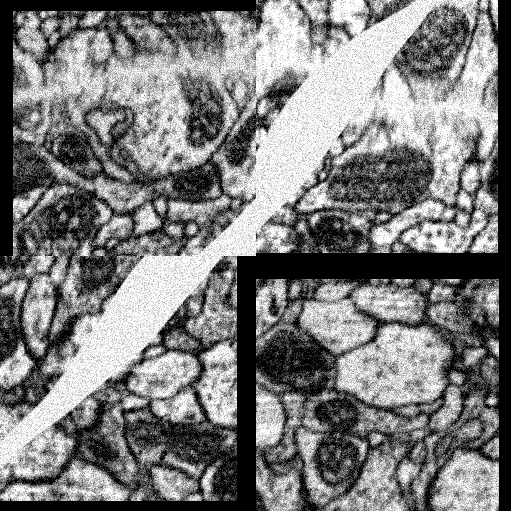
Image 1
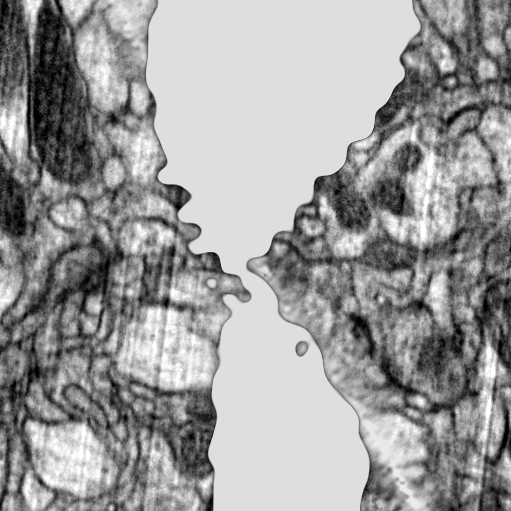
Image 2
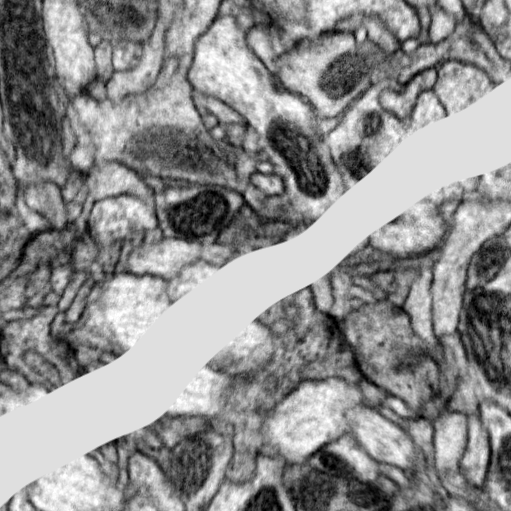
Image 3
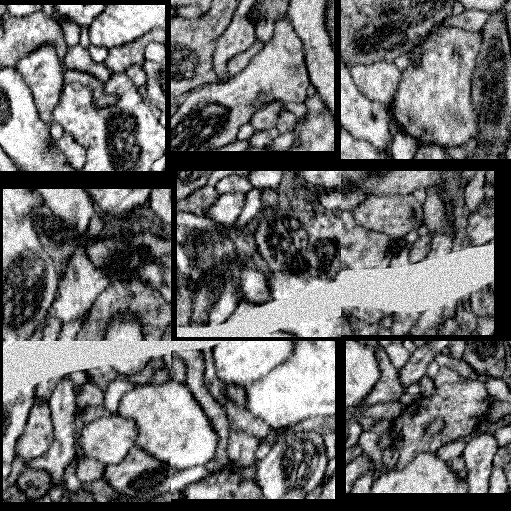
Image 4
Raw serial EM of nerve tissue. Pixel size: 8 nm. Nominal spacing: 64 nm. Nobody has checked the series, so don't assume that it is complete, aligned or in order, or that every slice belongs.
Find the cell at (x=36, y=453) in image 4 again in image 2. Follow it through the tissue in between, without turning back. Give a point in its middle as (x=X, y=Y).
(x=489, y=438)

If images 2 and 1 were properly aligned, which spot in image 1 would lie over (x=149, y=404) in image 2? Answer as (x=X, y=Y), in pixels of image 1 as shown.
(x=395, y=423)

